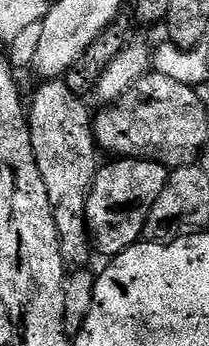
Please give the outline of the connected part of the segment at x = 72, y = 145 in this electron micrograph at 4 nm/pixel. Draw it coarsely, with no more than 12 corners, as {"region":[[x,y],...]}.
{"region":[[51,78],[29,100],[31,141],[61,254],[87,266],[101,167],[92,109]]}

